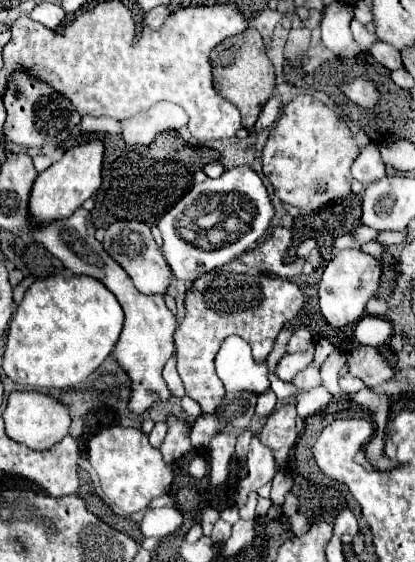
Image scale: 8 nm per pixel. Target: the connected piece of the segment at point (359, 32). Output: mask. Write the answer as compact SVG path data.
M356 18L352 20L352 34L354 34L354 40L362 46L362 50L364 50L364 52L366 52L366 50L370 50L370 46L378 40L378 38L376 38L376 34L368 32L368 30L364 28L364 24L360 24Z

